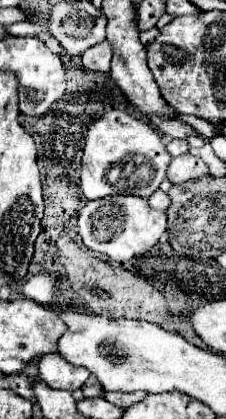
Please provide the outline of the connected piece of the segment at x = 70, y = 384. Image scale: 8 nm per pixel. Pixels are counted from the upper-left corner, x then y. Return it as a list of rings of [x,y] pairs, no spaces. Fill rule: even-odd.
[[[45,354],[39,360],[39,380],[61,390],[77,390],[89,378],[83,366],[71,366],[61,354]]]

